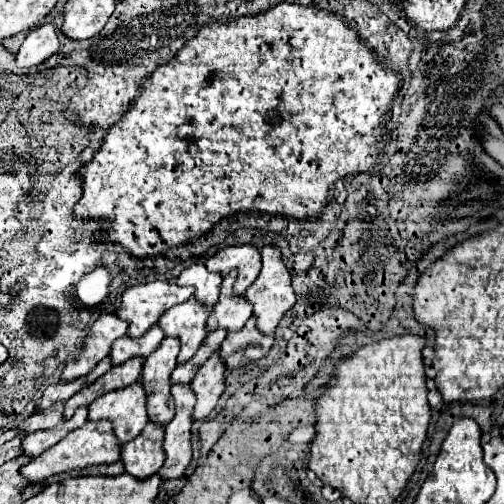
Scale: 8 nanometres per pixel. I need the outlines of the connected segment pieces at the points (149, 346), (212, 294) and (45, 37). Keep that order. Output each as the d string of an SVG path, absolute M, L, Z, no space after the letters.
M155 325L151 327L151 331L147 331L147 335L143 335L141 339L129 339L127 335L125 337L119 337L113 347L111 347L111 365L123 365L125 361L133 359L133 357L147 357L151 355L159 343L163 341L163 331Z
M191 265L177 277L177 285L195 287L195 299L211 307L217 303L217 297L219 297L221 275L207 271L205 265Z
M43 23L29 31L23 45L19 47L17 65L19 67L33 67L43 63L47 57L51 57L59 49L57 39L57 27L55 23Z

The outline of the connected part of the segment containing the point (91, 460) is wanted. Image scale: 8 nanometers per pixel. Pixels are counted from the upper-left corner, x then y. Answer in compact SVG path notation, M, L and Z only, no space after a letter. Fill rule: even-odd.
M87 421L83 427L71 431L65 439L61 439L57 445L47 449L43 455L31 459L23 467L21 475L25 479L29 479L29 483L41 483L45 479L49 479L51 475L59 475L59 473L65 473L65 471L85 469L85 467L91 467L91 465L111 465L119 459L119 451L121 451L121 447L115 441L117 439L113 435L109 421L99 421L99 423Z

